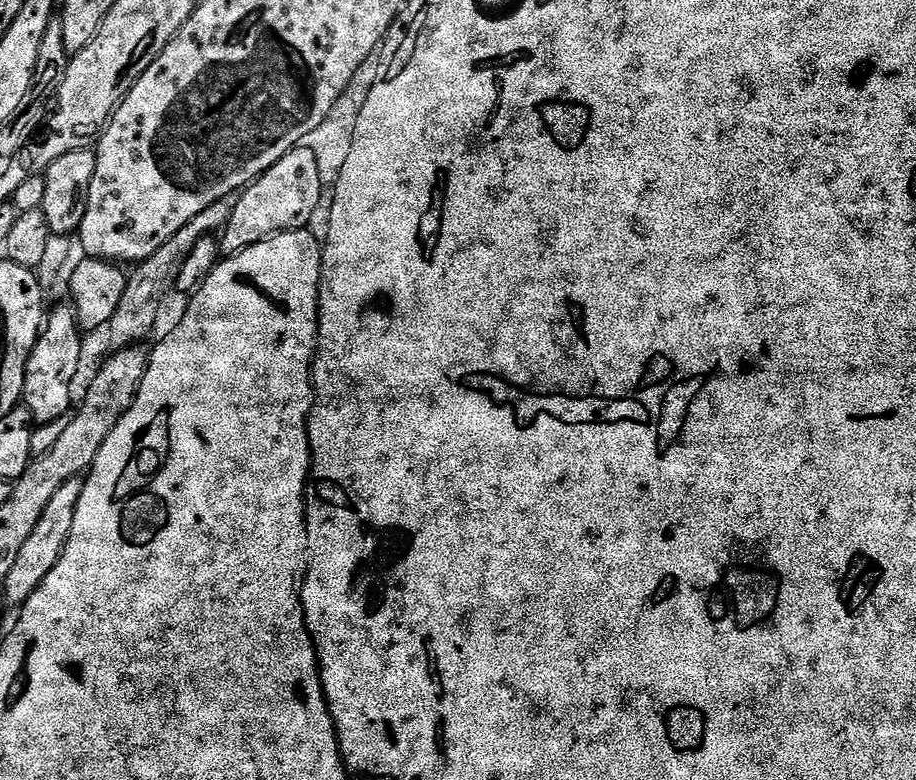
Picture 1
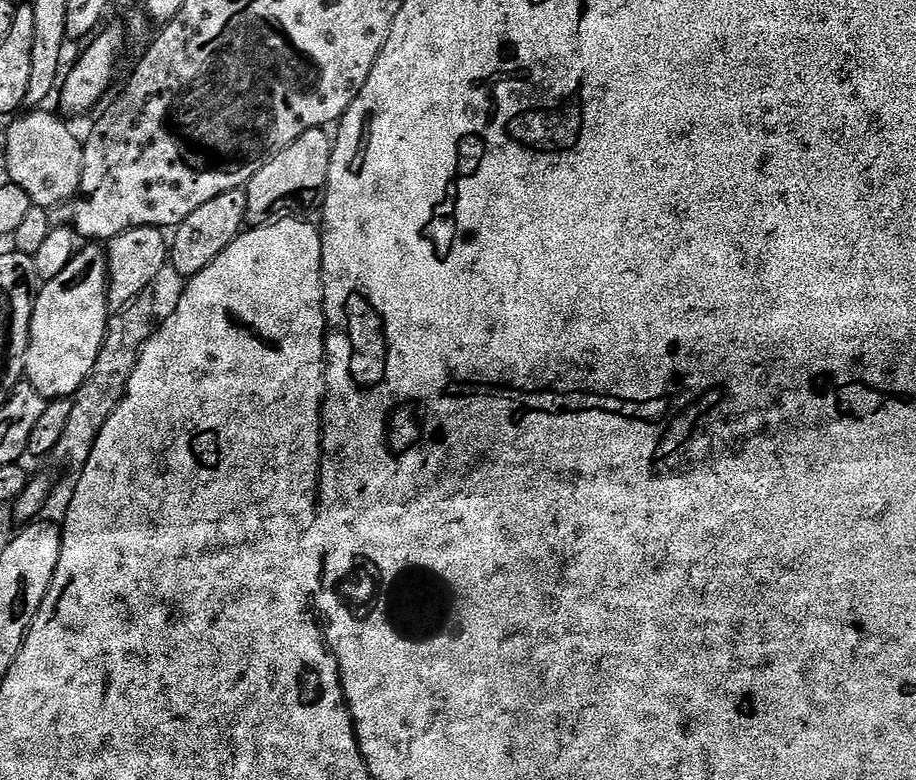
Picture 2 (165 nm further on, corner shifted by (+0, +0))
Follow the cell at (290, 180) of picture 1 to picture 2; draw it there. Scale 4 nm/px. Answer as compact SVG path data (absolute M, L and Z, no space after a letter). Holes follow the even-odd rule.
M323 128L306 130L286 150L282 150L246 185L248 194L247 223L253 228L261 228L276 220L290 220L303 217L312 207L319 205L328 186L330 158L333 137Z

